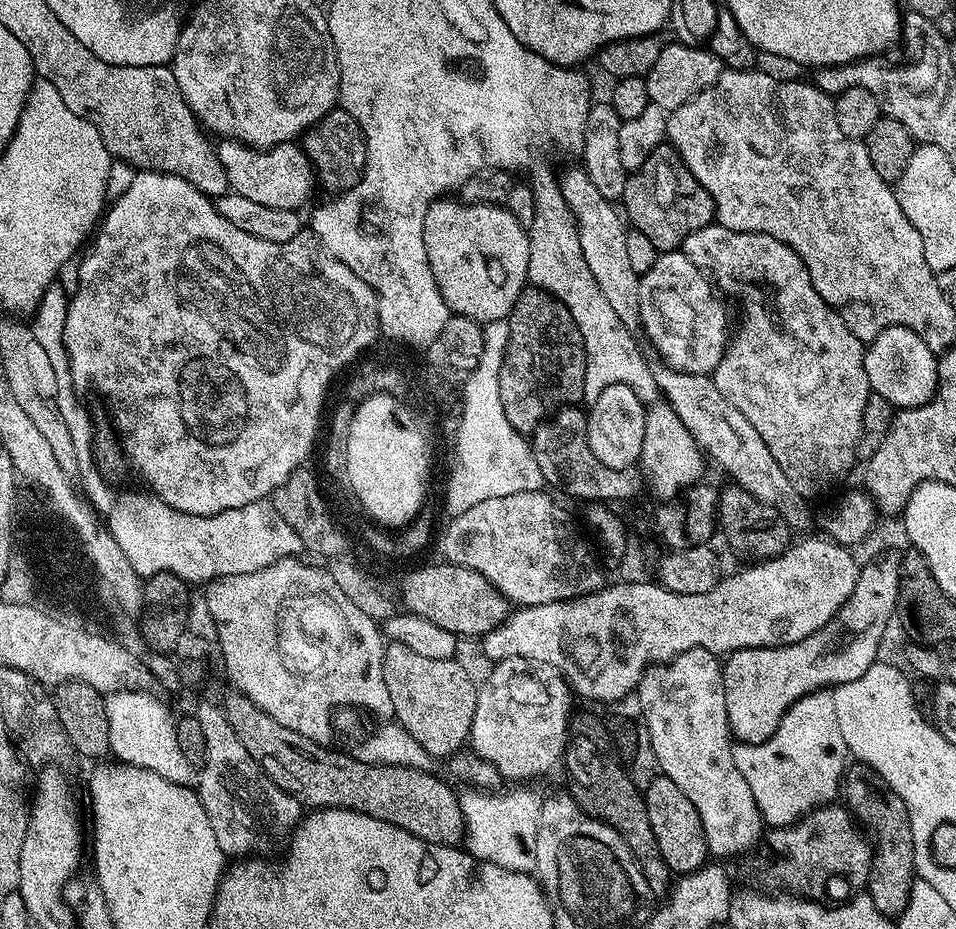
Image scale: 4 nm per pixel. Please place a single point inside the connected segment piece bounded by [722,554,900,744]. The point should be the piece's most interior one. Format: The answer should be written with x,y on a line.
760,684

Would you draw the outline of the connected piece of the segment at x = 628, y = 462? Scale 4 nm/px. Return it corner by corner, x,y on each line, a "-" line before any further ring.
606,386
602,394
598,394
598,398
591,401
586,419
590,450
594,450
594,458
598,458
602,466
622,470
633,467
639,461
642,438
646,434
646,404
638,394
634,394
634,390
630,390
630,386

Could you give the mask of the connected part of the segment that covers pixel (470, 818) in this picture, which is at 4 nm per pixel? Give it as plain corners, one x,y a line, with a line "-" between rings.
468,786
463,789
465,792
461,791
459,793
460,799
460,809
462,810
462,818
464,819
464,838
463,843
466,845
466,850
469,854
471,854
474,858
478,858
479,860
485,860
486,862
490,862
494,866
502,866
502,870
514,870
515,872
526,872
531,873
534,869
534,842
538,842
538,814
540,813
540,802
541,797
539,795
535,796
532,792
508,792
505,796
492,796
496,794
489,794
487,791
484,790
477,790
475,787

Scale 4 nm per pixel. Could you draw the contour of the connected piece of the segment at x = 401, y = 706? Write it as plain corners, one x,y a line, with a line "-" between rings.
407,647
404,652
396,652
396,656
383,656
382,678
385,679
390,702
394,705
395,721
423,746
429,757
435,759
442,756
451,757
461,749
459,747
463,743
464,745
467,743
472,731
479,689
469,672
458,663
457,659
425,658

